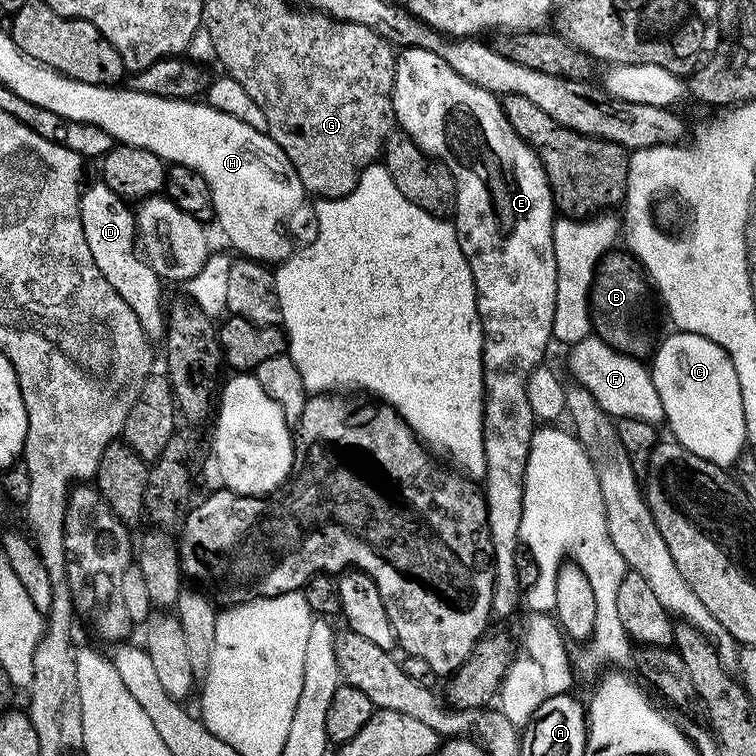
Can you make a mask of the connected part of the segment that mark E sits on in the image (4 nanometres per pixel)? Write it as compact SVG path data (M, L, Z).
M405 48L396 57L392 87L392 115L395 123L416 145L435 160L441 160L456 183L454 223L458 246L466 254L474 278L476 309L484 331L484 474L482 491L488 507L488 533L492 539L494 598L492 614L498 621L512 616L520 604L522 589L518 582L516 547L521 547L520 522L524 505L526 458L534 431L526 382L533 370L545 363L548 344L553 343L554 302L558 290L558 270L554 258L554 197L544 173L540 156L510 126L504 105L495 92L487 92L462 78L438 54L421 48Z

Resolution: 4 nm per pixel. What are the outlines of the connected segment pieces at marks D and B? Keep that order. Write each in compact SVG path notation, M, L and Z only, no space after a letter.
M96 182L89 188L87 185L83 189L80 198L80 217L82 218L82 230L86 234L86 246L90 246L90 255L93 256L94 263L98 265L98 270L102 270L102 278L106 278L106 282L110 282L110 286L114 286L114 290L120 295L122 302L126 302L126 306L130 306L130 310L134 310L134 314L138 314L138 322L142 324L142 330L149 340L159 341L166 331L166 312L163 307L160 309L162 281L138 251L136 219L133 209L121 200L118 194L114 194L114 190L110 190L110 186L106 186L103 182Z
M613 250L608 253L607 256L604 257L603 260L600 261L600 267L596 270L596 276L592 280L592 294L590 297L590 311L592 313L592 327L594 329L595 335L604 340L606 343L610 345L614 350L620 352L622 355L632 356L634 359L639 360L641 362L647 361L649 357L651 357L654 351L654 339L652 340L652 332L648 329L648 324L646 321L640 317L640 311L644 308L644 299L647 298L649 292L650 296L650 284L646 279L645 273L642 271L637 259L635 256L629 254L627 251L621 250Z

